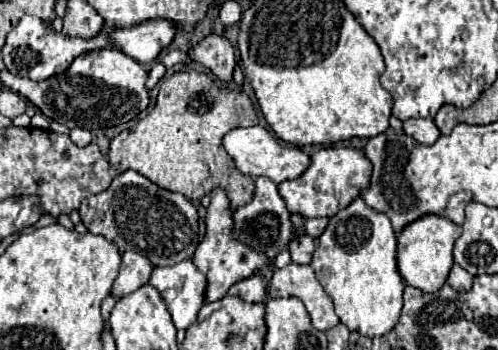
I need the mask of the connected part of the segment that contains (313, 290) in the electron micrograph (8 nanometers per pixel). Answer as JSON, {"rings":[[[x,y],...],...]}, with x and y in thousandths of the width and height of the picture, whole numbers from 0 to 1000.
{"rings":[[[584,751],[568,769],[552,769],[540,809],[540,849],[580,843],[608,860],[633,940],[657,946],[681,923],[681,906],[669,889],[669,860],[637,803],[624,757]]]}

